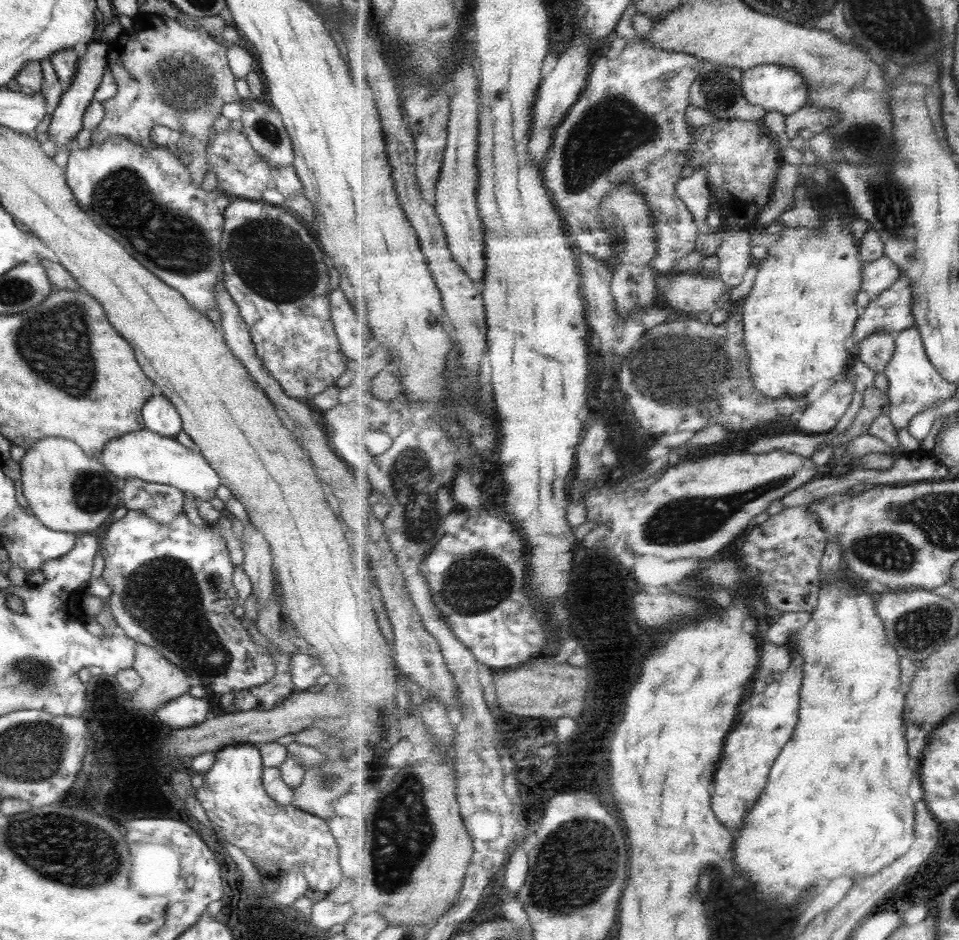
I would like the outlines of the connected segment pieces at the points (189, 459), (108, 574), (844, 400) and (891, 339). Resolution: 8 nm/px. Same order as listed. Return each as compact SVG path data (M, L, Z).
M145 428L107 441L99 459L113 476L121 480L139 479L148 483L168 484L185 495L193 494L197 502L215 498L215 488L221 484L219 476L196 449L188 449L174 437L161 436Z
M129 510L123 518L111 523L108 530L101 531L101 534L105 536L99 544L104 560L101 577L105 584L110 587L110 596L107 598L108 607L120 628L120 632L123 632L125 636L128 636L136 643L154 648L163 658L179 667L187 678L195 678L197 676L201 680L201 685L203 687L207 686L207 690L213 692L213 694L221 695L227 694L227 692L242 691L252 686L265 684L270 678L273 678L275 664L269 652L261 647L257 640L249 636L247 629L243 628L241 621L231 613L237 598L237 591L231 583L231 572L233 572L234 565L229 561L224 539L217 536L208 525L201 528L196 527L189 523L184 513L173 517L168 523L156 523L156 520L140 515L137 511Z
M850 373L840 380L819 382L814 386L806 408L796 422L803 433L819 435L833 431L847 414L855 394Z
M876 332L862 339L860 351L856 358L875 370L877 374L885 374L887 365L893 359L896 349L895 334L891 332Z

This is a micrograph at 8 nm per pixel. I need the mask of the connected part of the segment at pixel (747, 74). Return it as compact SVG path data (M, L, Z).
M762 64L743 71L742 87L746 99L751 101L751 104L789 116L806 107L810 102L807 81L794 68L780 64Z

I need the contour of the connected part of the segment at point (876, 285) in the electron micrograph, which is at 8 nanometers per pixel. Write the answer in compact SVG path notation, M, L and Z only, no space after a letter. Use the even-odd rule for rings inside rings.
M887 255L879 258L879 260L862 263L862 291L875 296L881 295L883 292L890 290L900 279L901 267L895 265Z

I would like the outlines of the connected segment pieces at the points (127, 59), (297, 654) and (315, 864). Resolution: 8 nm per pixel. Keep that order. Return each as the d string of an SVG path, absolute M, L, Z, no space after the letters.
M139 12L137 15L133 16L133 24L135 26L131 26L129 29L123 29L116 42L108 42L108 53L107 53L107 66L106 68L111 71L113 75L115 84L116 84L116 93L109 98L109 100L104 100L100 102L102 104L104 113L103 118L99 121L99 124L95 125L95 128L90 130L90 144L96 145L101 144L103 140L107 139L108 136L111 135L119 135L122 136L124 139L131 141L133 144L139 145L140 147L145 148L153 148L157 146L151 139L149 138L149 132L151 132L151 128L153 126L165 126L169 128L172 132L172 135L179 135L179 134L186 134L190 136L196 143L193 145L193 154L185 154L185 158L181 156L181 162L188 168L190 172L190 177L193 184L200 185L201 181L204 179L205 173L209 169L209 164L205 162L205 150L207 145L210 143L211 138L214 136L215 131L213 130L212 124L213 120L217 118L221 114L221 107L224 104L230 102L241 102L241 98L237 95L237 91L235 91L235 87L233 87L233 82L235 82L235 77L233 73L230 71L228 67L228 62L226 56L227 46L229 43L227 42L226 46L218 45L213 37L210 34L207 34L203 28L195 28L195 24L191 26L191 28L187 28L187 26L181 26L179 22L175 22L175 19L167 17L167 16L145 16L145 14Z
M296 650L291 654L289 672L295 691L305 691L315 689L316 679L324 673L324 668L312 653Z
M229 744L213 752L214 761L209 767L209 771L202 774L203 784L194 792L196 799L205 811L208 820L217 825L219 831L216 836L219 841L230 842L235 848L239 848L245 854L257 872L271 874L279 878L283 877L287 871L303 871L309 889L328 893L335 888L342 879L342 868L338 865L337 846L339 828L329 822L321 820L316 816L299 811L291 806L281 807L269 798L261 783L262 760L260 752L253 744Z

